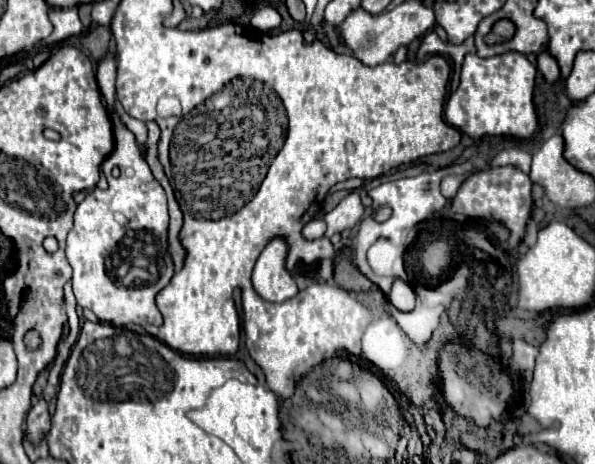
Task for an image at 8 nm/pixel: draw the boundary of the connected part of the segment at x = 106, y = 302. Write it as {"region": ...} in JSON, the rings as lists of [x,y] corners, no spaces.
{"region":[[[110,53],[98,61],[96,81],[114,125],[114,149],[102,163],[108,189],[92,189],[86,195],[74,213],[74,227],[66,239],[66,257],[74,269],[72,289],[78,305],[90,309],[100,321],[118,327],[128,323],[160,325],[162,315],[154,305],[154,295],[174,275],[166,251],[166,193],[152,177],[134,133],[116,111],[116,57]]]}

